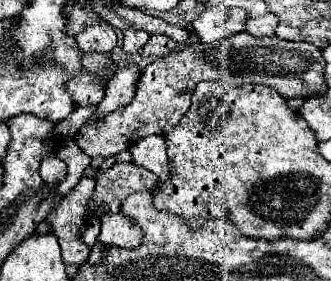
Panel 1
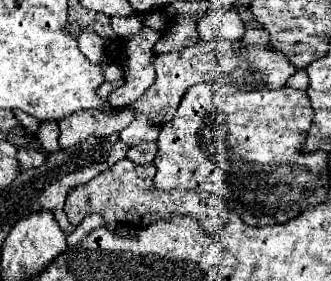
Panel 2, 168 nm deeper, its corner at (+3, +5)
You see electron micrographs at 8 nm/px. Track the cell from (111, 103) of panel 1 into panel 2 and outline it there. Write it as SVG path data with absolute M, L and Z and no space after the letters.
M142 27L136 37L126 41L124 49L124 85L114 89L108 95L112 107L124 107L140 99L142 93L154 83L154 65L152 65L152 47L162 35L150 27Z

